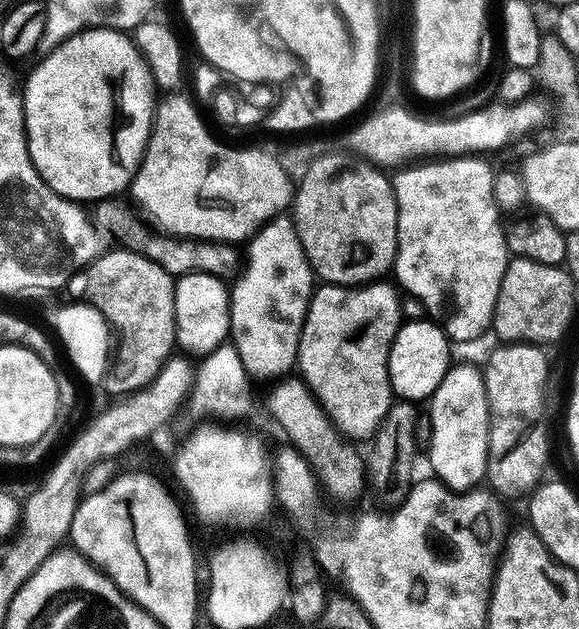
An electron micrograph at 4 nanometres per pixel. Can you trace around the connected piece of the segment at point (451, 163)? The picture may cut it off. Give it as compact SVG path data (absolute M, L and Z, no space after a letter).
M476 155L432 159L427 163L416 163L411 167L401 168L391 178L394 199L396 200L396 260L394 262L394 274L396 273L397 282L395 281L395 284L401 290L404 288L413 297L411 300L418 303L421 310L444 330L444 336L452 343L456 343L456 341L472 341L479 333L485 332L487 334L489 332L498 287L510 260L508 248L504 243L504 225L502 220L500 221L501 210L498 208L494 198L494 176L492 177L491 167L484 161L487 160Z

